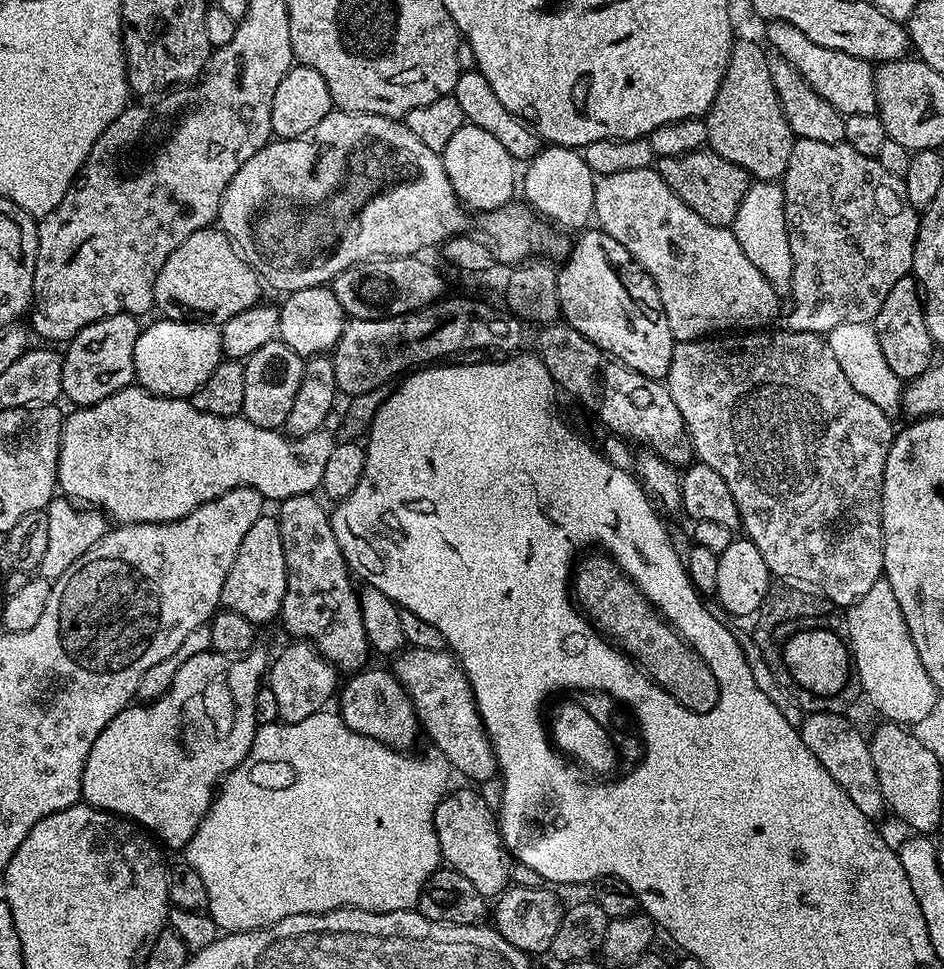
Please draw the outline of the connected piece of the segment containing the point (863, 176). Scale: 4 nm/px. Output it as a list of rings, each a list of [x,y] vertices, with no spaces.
[[[803,138],[795,142],[782,176],[792,259],[790,289],[796,303],[787,327],[794,332],[827,334],[848,322],[872,324],[894,282],[912,272],[916,234],[922,228],[921,221],[916,221],[917,209],[904,193],[903,179],[886,170],[879,159],[858,154],[847,142]]]

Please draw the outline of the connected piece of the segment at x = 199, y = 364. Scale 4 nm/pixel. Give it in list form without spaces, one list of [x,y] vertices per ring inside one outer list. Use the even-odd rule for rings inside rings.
[[[160,318],[148,328],[146,326],[135,343],[135,377],[141,387],[156,395],[187,399],[205,384],[223,358],[217,325]]]

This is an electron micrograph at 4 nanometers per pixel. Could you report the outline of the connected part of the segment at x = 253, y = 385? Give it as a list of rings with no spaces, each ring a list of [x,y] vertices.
[[[279,338],[266,342],[266,346],[258,346],[258,350],[254,350],[254,354],[243,361],[246,374],[244,419],[254,422],[254,426],[259,428],[283,429],[290,406],[294,406],[294,394],[298,394],[298,386],[302,382],[304,362],[305,357],[290,350],[290,346],[286,346]]]

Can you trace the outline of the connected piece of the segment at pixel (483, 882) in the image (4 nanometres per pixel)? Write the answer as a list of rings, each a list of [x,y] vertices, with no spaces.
[[[472,788],[449,791],[434,810],[434,830],[443,863],[474,882],[478,894],[499,897],[510,884],[510,856],[500,837],[497,813]]]

